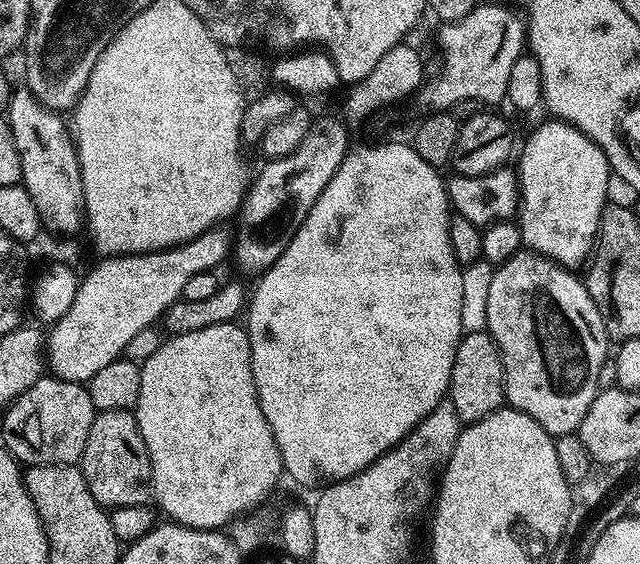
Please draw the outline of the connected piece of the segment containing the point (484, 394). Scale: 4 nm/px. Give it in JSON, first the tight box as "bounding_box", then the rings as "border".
{"bounding_box":[448,331,506,425],"border":[[[467,331],[458,342],[456,357],[450,374],[448,402],[456,409],[459,420],[469,425],[488,417],[503,406],[506,398],[506,382],[502,368],[502,355],[490,332]]]}

